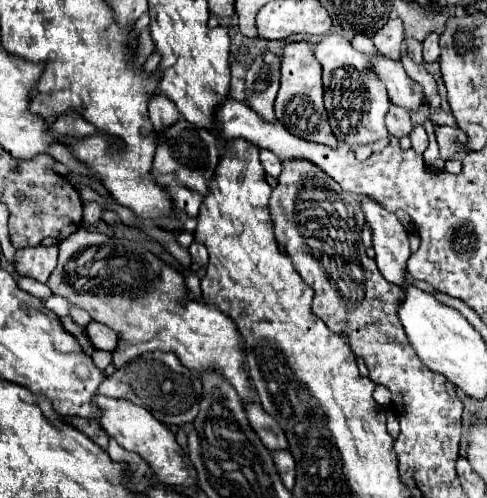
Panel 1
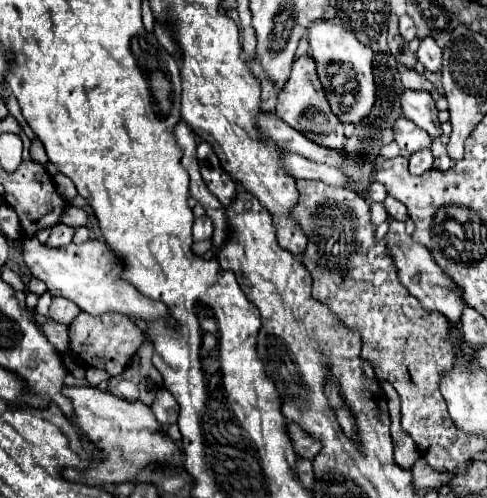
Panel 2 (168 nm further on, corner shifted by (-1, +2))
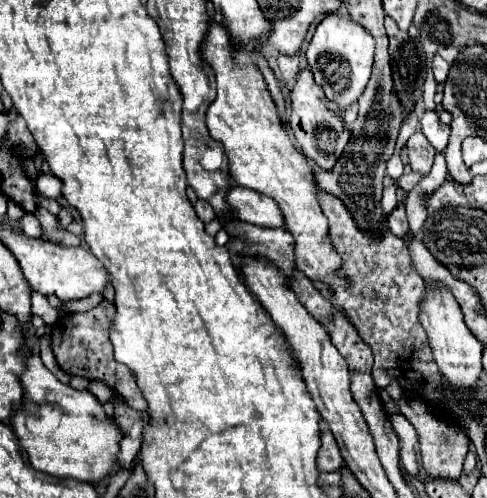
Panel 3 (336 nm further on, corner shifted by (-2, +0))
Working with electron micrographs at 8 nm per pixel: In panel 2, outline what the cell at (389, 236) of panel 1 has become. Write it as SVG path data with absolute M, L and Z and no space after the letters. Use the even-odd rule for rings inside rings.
M389 218L389 222L391 222L391 226L389 226L387 240L389 240L389 248L391 248L393 258L395 258L395 266L399 268L399 278L401 278L401 282L411 290L411 294L421 302L423 308L427 308L427 310L437 310L437 312L441 312L443 316L447 316L447 320L449 320L451 324L459 324L459 322L461 322L463 308L465 308L461 288L449 278L449 274L445 274L445 272L437 266L437 262L433 262L429 250L423 248L421 244L417 244L417 242L405 232L405 224L403 224L403 222L393 220L393 218Z

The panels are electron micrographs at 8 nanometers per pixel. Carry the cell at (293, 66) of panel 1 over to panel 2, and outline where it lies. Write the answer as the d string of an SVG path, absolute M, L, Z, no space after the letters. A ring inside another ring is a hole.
M301 56L301 58L295 60L291 76L289 76L287 84L283 86L283 90L279 92L275 114L279 118L283 118L283 122L287 122L291 128L299 130L305 138L311 138L311 142L315 142L319 146L325 146L325 148L331 148L331 150L339 150L345 144L343 124L331 112L329 102L327 102L325 92L323 92L323 86L319 82L317 72L315 72L315 62L309 56Z

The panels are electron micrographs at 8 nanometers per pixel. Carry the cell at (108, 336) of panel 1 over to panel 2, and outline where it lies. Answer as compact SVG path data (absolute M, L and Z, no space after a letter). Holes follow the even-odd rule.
M81 312L71 324L69 324L69 352L75 356L83 366L103 368L111 376L119 376L129 362L133 360L137 348L143 344L143 332L123 314L105 312L101 316L91 316L87 312Z

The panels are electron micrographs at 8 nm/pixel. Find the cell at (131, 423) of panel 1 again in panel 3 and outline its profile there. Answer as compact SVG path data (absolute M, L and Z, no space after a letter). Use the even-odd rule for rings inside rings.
M38 354L28 358L28 370L20 376L20 380L24 386L24 406L12 416L12 428L20 446L28 454L30 466L56 478L74 478L80 482L98 482L106 478L118 464L122 430L114 418L106 416L98 398L90 390L74 390L70 384L62 384L50 370L46 370Z

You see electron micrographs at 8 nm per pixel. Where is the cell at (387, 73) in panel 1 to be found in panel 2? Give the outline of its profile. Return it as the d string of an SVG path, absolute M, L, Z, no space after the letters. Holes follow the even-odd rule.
M405 90L401 98L401 108L405 118L415 122L433 138L441 136L441 122L437 120L435 100L427 90Z

